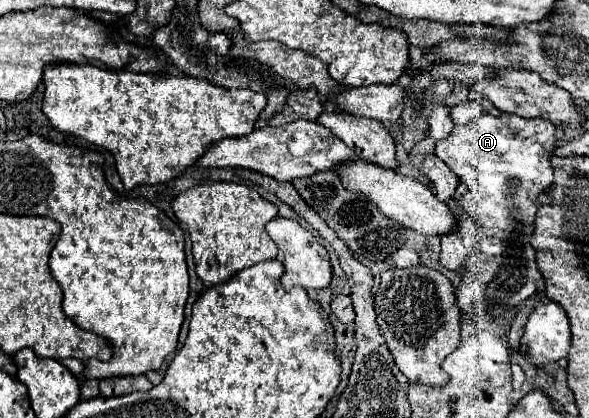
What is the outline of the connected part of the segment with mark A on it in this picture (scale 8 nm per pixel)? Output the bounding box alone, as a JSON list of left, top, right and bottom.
[436,114,554,318]

